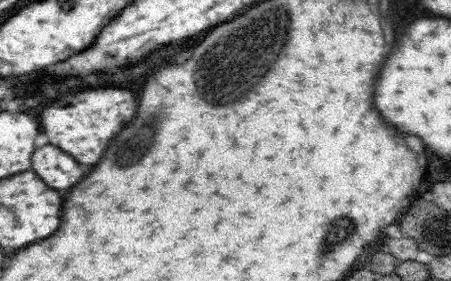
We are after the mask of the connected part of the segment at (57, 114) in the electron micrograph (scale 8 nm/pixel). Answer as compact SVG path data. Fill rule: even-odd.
M104 88L104 90L86 90L80 94L70 94L40 114L40 124L44 134L48 136L50 144L58 146L60 150L74 156L80 164L96 164L108 142L126 128L126 124L136 116L138 98L130 90L118 88Z

